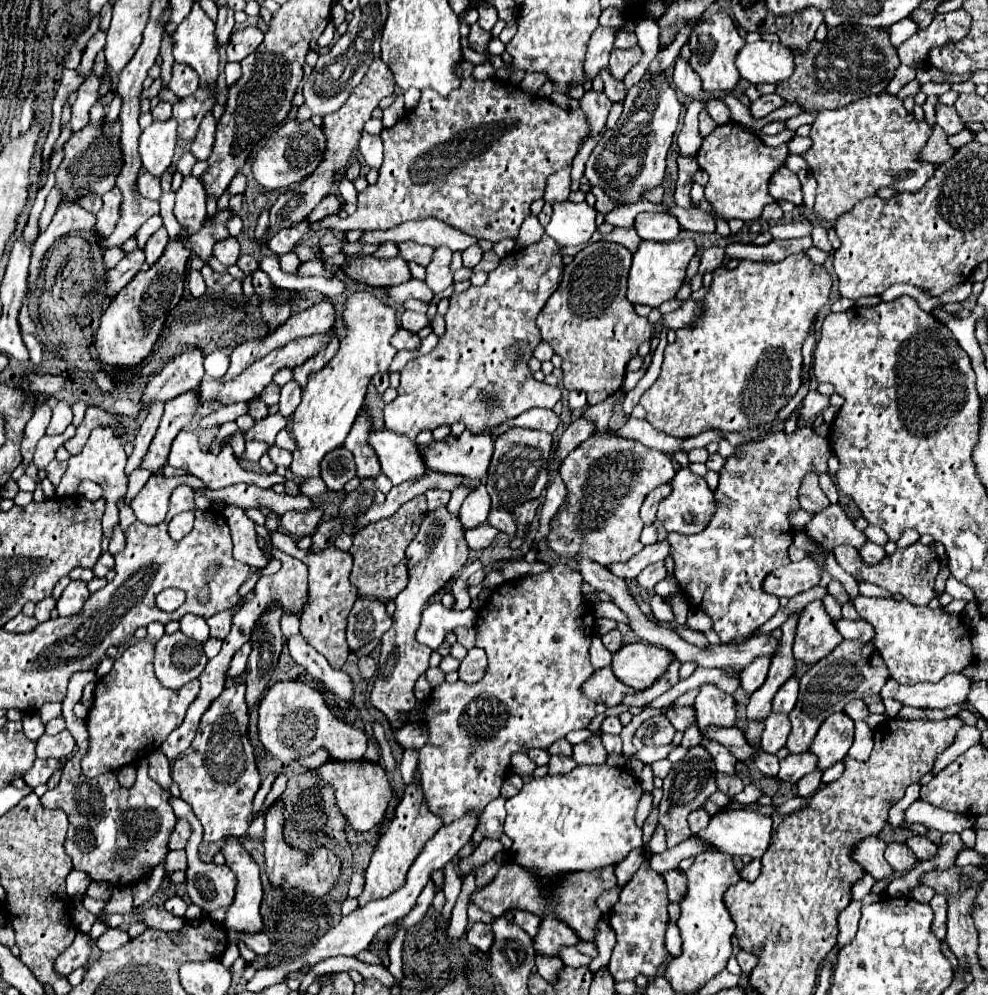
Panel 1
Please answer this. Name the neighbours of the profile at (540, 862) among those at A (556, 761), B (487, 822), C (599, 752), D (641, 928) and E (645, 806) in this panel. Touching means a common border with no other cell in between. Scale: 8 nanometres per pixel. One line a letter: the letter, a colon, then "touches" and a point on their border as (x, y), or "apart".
A: touches (562, 774)
B: touches (505, 817)
C: touches (591, 764)
D: touches (642, 837)
E: touches (635, 812)

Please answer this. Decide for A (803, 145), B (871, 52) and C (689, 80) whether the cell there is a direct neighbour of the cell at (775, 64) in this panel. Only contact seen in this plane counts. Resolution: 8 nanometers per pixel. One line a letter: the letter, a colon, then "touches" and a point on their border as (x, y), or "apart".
A: apart
B: touches (793, 69)
C: apart

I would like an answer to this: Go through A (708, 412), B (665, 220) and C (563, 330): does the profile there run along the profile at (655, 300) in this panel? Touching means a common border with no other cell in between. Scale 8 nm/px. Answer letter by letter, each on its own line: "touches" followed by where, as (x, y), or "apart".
A: apart
B: touches (659, 241)
C: touches (627, 281)

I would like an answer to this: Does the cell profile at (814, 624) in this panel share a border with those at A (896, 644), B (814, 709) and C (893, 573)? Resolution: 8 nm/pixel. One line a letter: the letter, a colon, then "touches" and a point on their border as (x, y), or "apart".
A: apart
B: touches (828, 654)
C: apart

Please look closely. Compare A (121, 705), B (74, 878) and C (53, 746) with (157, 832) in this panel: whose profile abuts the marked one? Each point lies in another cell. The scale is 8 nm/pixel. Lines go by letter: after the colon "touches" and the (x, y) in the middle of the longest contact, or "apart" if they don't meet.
A: touches (87, 753)
B: touches (83, 872)
C: touches (71, 735)

